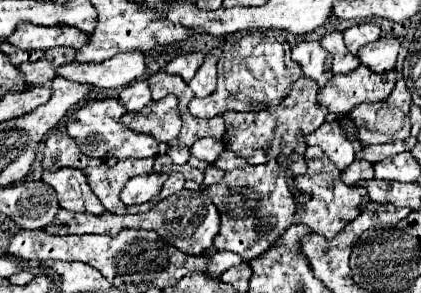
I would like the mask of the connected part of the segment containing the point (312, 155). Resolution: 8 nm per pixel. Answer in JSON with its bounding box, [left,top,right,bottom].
[293,146,369,238]

